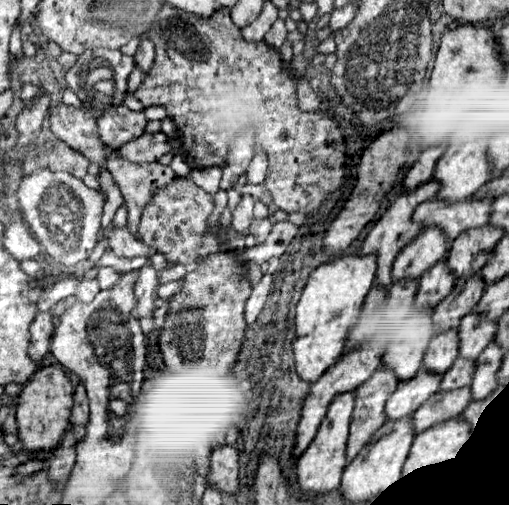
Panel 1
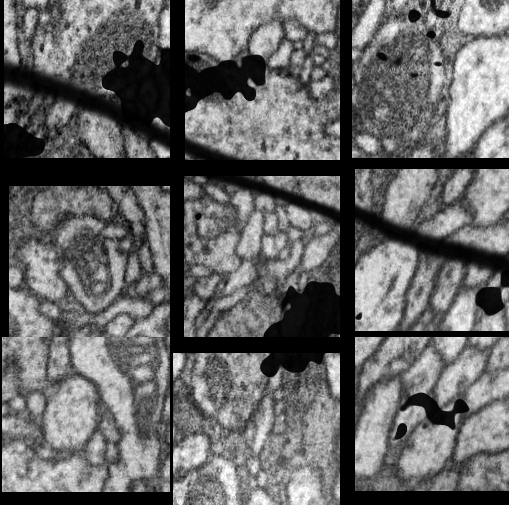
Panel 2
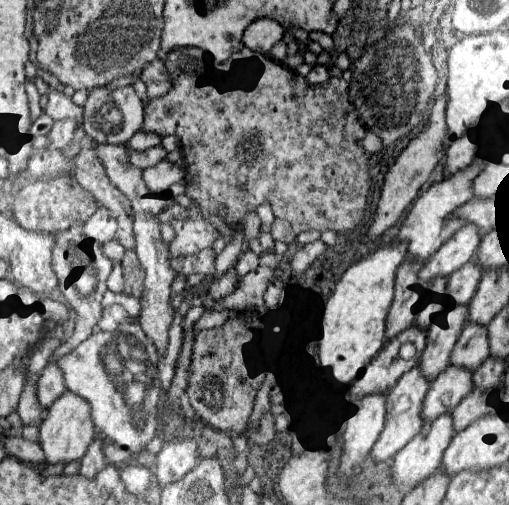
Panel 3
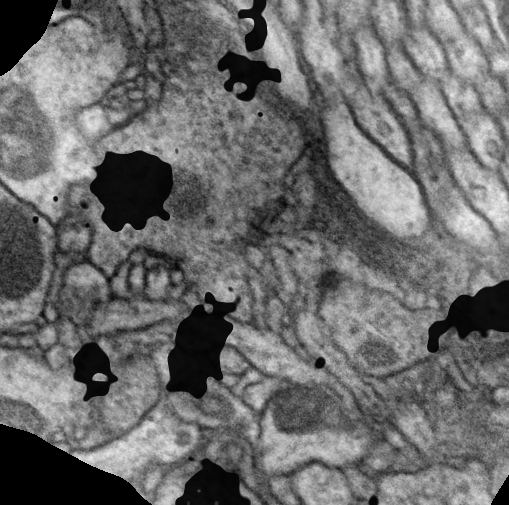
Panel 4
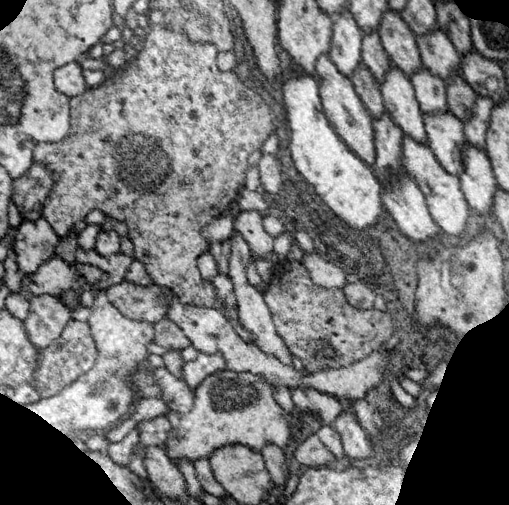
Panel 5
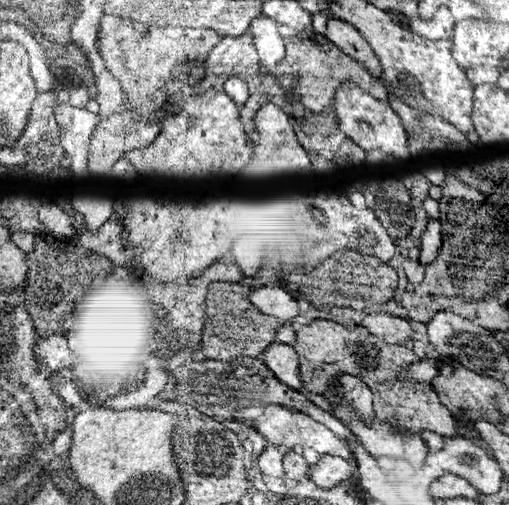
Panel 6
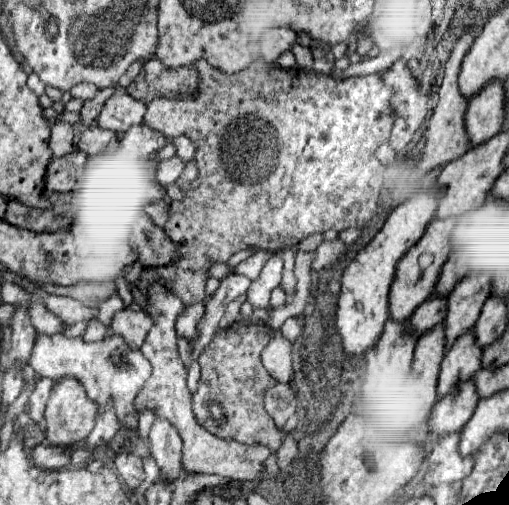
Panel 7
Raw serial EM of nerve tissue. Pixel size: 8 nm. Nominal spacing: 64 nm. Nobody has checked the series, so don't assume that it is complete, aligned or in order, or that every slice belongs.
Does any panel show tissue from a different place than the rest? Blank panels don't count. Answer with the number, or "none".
6

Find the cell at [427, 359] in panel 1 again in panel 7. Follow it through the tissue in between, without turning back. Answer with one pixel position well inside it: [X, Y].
[494, 321]

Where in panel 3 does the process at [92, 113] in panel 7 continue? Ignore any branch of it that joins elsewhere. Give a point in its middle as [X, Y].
[63, 131]

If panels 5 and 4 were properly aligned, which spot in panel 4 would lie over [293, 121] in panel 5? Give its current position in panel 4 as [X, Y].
[325, 132]

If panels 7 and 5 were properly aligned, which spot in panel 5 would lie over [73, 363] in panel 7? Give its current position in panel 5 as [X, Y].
[201, 434]

